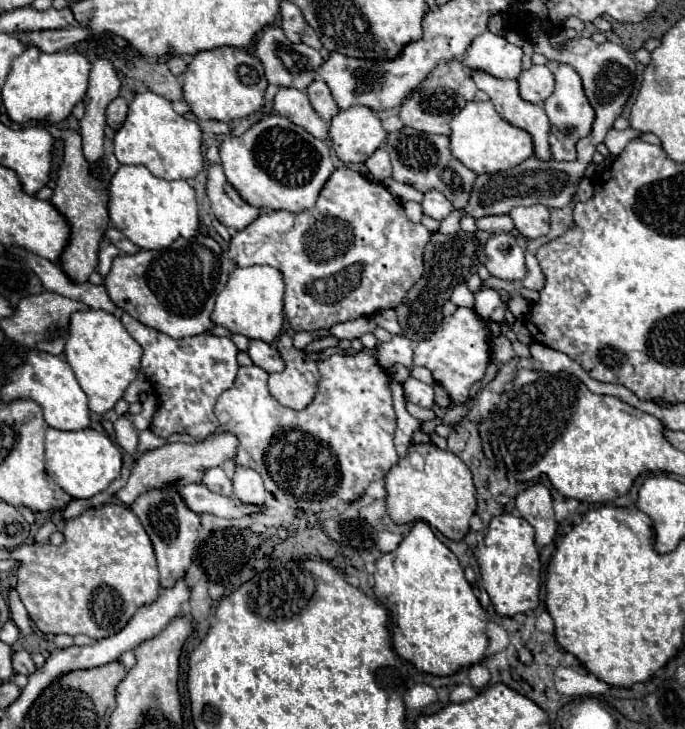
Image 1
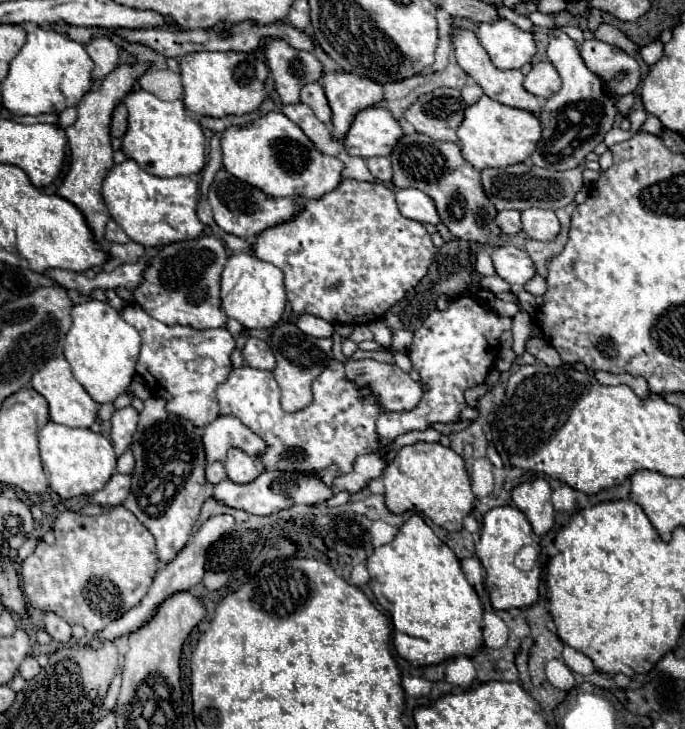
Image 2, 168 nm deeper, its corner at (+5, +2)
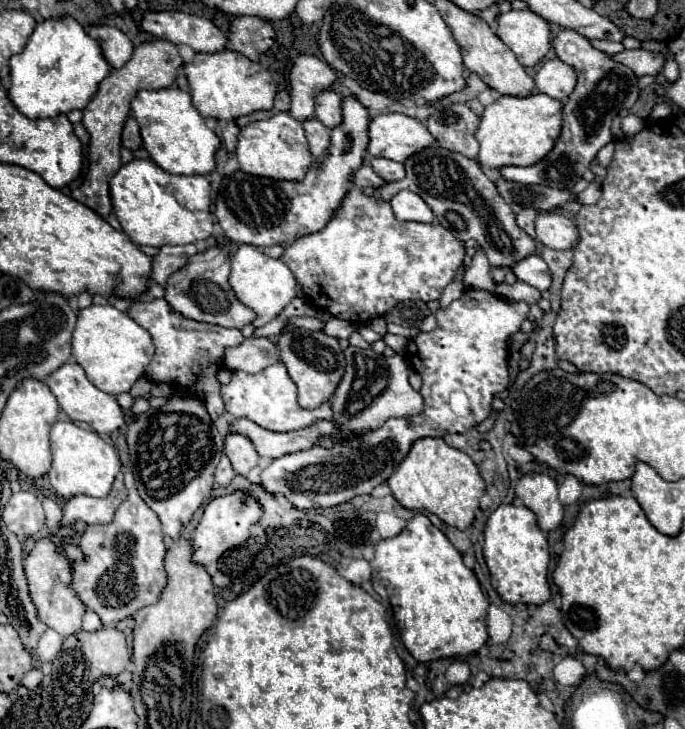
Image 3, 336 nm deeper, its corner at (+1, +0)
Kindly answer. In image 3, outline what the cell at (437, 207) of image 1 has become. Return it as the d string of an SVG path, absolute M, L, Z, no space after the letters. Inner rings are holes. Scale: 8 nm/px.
M399 191L391 199L393 213L399 221L419 221L419 223L433 223L435 215L429 205L413 191Z

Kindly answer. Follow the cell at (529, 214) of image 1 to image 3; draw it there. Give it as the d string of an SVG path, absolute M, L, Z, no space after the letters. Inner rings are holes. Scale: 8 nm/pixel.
M559 211L539 213L535 219L535 231L537 241L549 249L573 249L579 241L575 223L563 217Z

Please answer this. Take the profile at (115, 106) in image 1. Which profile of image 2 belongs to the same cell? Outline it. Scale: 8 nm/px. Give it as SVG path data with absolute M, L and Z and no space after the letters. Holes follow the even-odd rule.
M123 103L117 105L113 113L113 123L111 123L111 135L113 137L123 137L127 131L127 109Z

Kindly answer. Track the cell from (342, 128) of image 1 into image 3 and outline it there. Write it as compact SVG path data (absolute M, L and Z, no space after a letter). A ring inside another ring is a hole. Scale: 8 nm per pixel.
M381 113L369 123L367 153L373 157L405 161L421 147L431 147L433 135L413 117L403 113Z

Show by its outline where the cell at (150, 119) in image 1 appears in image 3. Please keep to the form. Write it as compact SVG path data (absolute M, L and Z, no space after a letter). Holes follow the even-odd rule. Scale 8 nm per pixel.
M181 89L139 91L131 101L131 113L139 123L143 147L151 159L167 173L173 175L207 175L215 169L215 151L219 137L205 125L205 119L191 105L191 95Z

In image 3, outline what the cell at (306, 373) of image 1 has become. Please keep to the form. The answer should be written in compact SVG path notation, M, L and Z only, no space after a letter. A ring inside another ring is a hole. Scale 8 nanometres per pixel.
M287 327L279 335L277 347L281 353L281 363L287 367L289 377L297 385L297 403L301 407L315 409L335 393L335 387L341 381L341 375L345 373L345 359L343 359L343 351L337 339L321 331Z

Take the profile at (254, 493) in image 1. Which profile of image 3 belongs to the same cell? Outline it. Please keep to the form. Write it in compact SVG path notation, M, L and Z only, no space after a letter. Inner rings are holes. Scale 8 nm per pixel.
M229 433L225 437L225 455L229 457L235 473L243 477L247 477L257 467L259 461L259 455L255 447L249 443L249 439L237 433Z

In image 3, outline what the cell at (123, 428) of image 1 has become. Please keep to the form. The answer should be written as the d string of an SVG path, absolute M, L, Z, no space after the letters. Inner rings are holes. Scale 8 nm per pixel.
M131 471L125 473L125 487L127 487L127 499L121 503L121 507L115 511L115 517L111 523L97 523L87 525L85 531L79 537L79 549L83 551L83 561L73 561L71 567L71 583L69 587L77 593L79 601L85 605L87 611L95 611L103 623L103 627L115 625L125 617L135 615L141 607L147 607L157 601L161 587L165 587L165 543L161 535L161 523L149 507L145 507L143 499L137 495L135 481Z

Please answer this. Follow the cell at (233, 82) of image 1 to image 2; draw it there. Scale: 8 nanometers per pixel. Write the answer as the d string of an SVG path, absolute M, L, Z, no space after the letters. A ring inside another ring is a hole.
M197 51L181 57L181 79L185 89L185 107L197 115L209 117L227 117L227 115L243 115L257 111L265 101L265 79L269 77L269 69L263 61L257 61L255 55L249 53L211 53Z

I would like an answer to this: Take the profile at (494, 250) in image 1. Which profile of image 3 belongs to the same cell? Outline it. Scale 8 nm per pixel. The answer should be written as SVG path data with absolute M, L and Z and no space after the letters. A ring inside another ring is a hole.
M535 253L525 257L525 259L521 259L521 261L517 261L511 269L513 269L513 273L517 275L519 281L523 281L527 285L533 285L539 291L545 291L551 285L549 269L547 269L545 261Z

